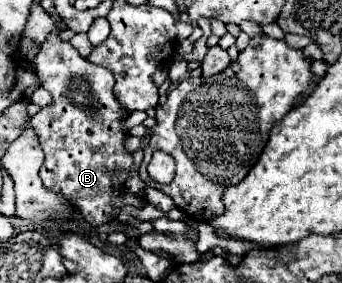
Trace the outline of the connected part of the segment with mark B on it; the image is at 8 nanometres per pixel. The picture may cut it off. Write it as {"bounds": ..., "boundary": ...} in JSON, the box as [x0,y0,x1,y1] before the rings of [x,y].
{"bounds":[30,28,132,228],"boundary":[[[58,28],[52,30],[40,54],[34,58],[40,84],[52,94],[52,104],[30,118],[46,154],[40,178],[48,190],[70,198],[84,220],[98,228],[110,220],[114,208],[112,192],[124,188],[132,166],[132,156],[124,148],[124,138],[128,138],[128,134],[120,130],[126,112],[122,112],[122,106],[118,106],[112,94],[114,78],[108,70],[82,58],[70,42],[58,38],[58,32]]]}

